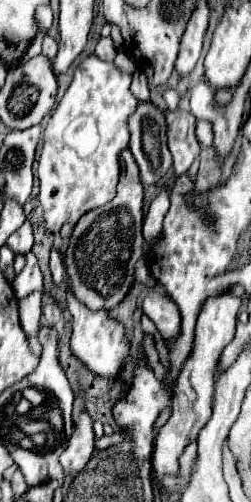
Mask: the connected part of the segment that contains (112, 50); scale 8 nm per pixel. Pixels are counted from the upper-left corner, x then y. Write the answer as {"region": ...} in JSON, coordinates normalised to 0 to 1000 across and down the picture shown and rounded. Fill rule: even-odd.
{"region":[[[438,74],[398,78],[390,90],[382,90],[382,98],[375,98],[375,110],[382,110],[390,118],[406,118],[406,122],[446,122],[454,110],[462,110],[462,94],[454,94],[446,78],[438,78]]]}

